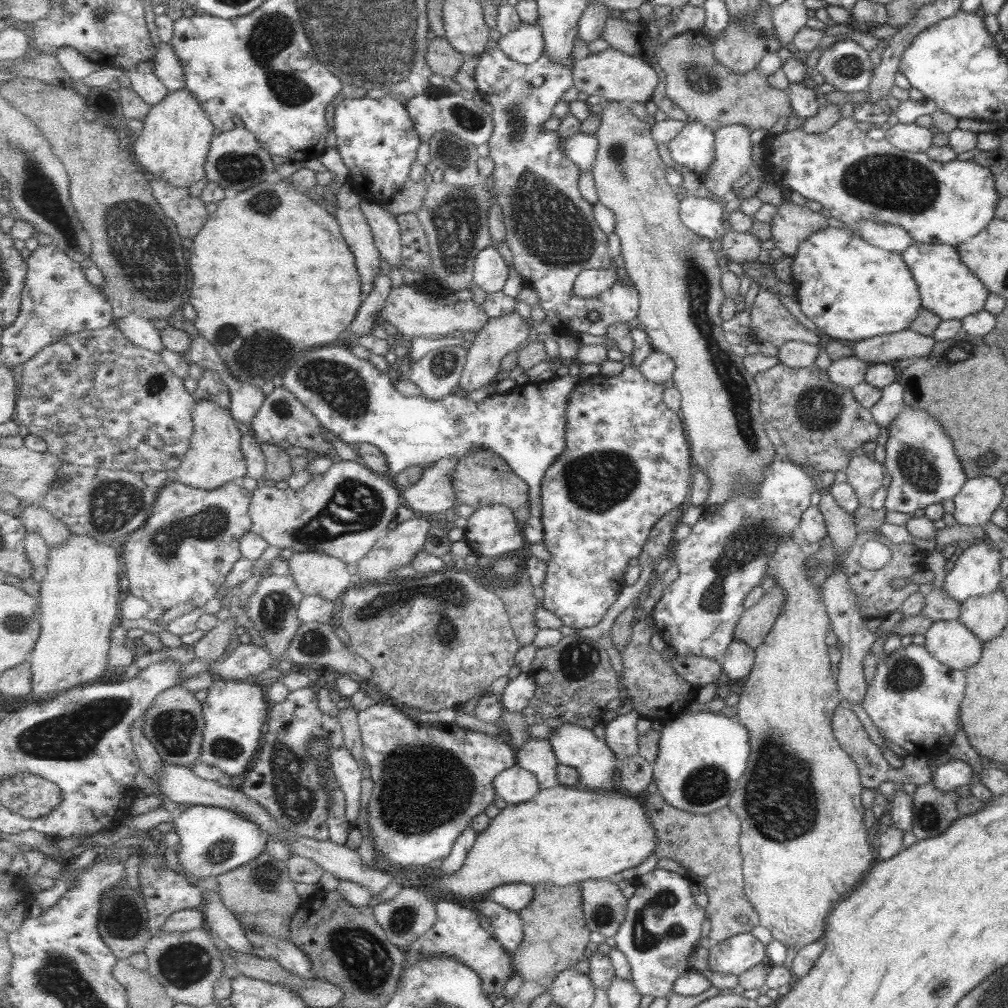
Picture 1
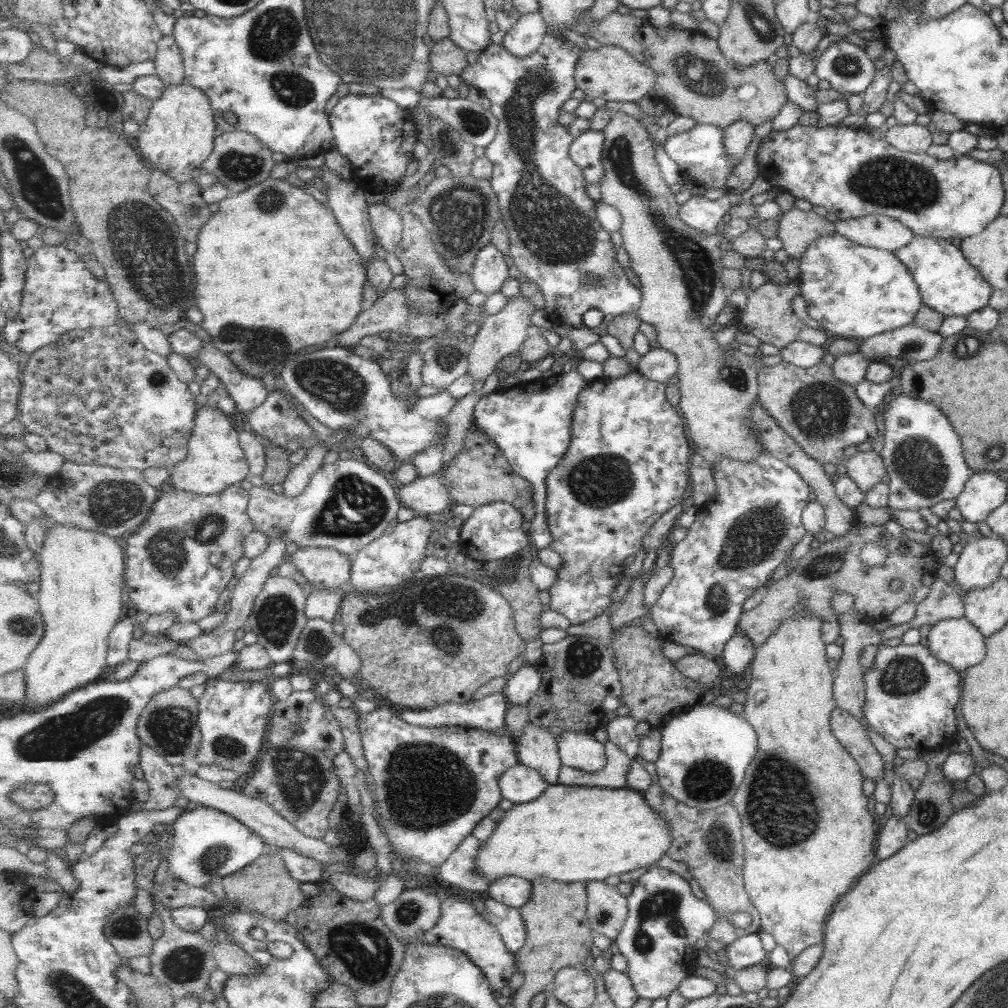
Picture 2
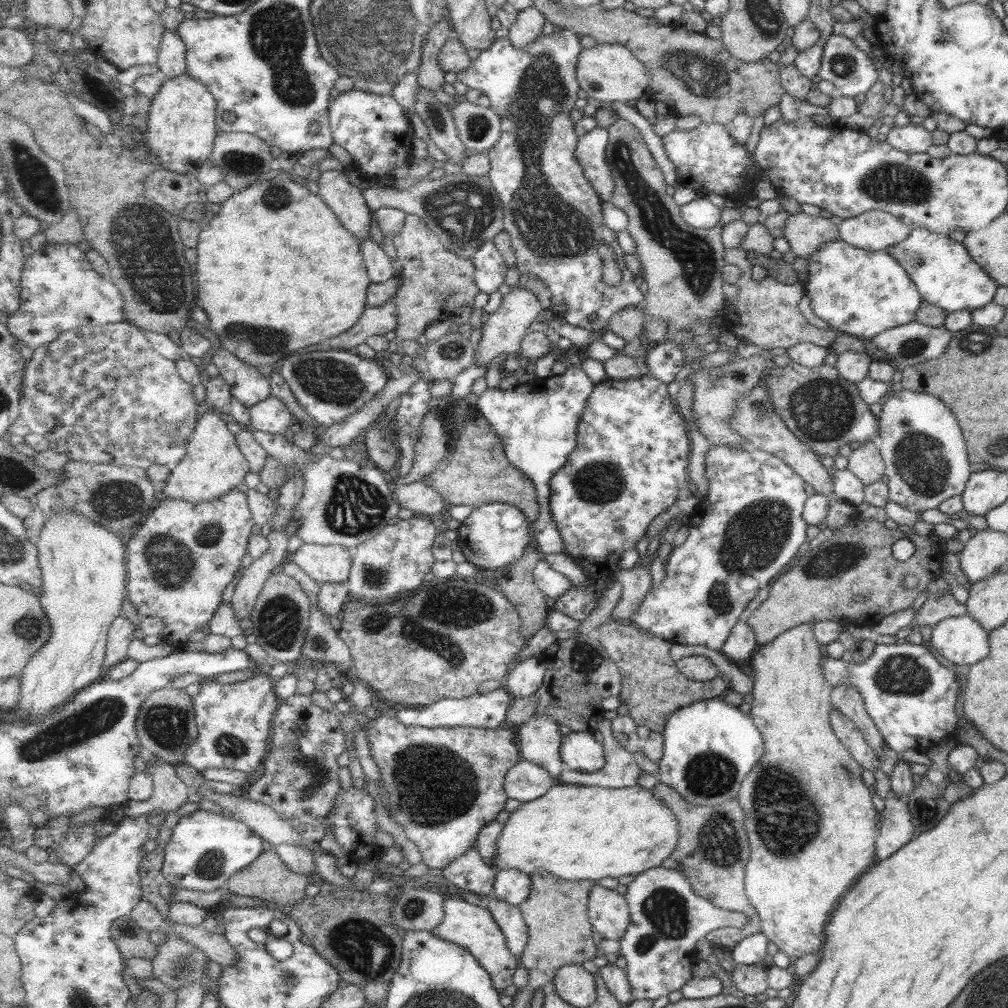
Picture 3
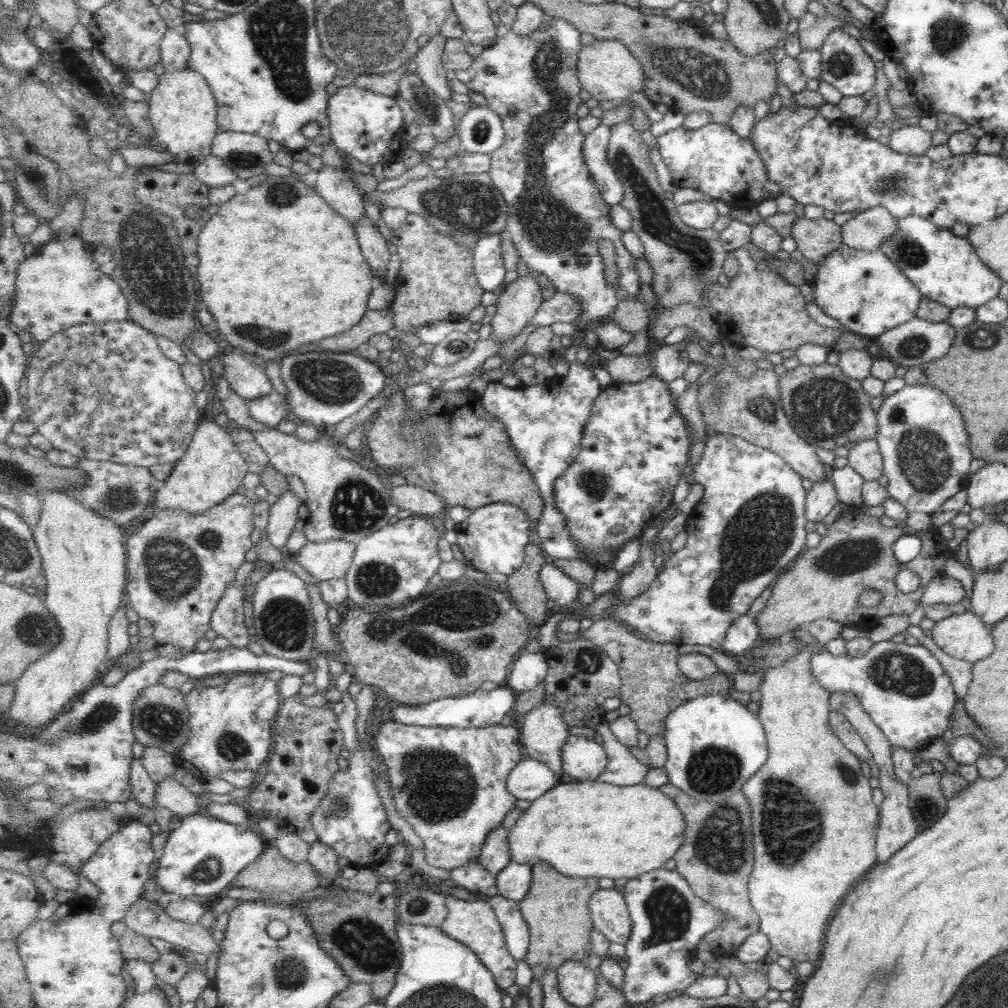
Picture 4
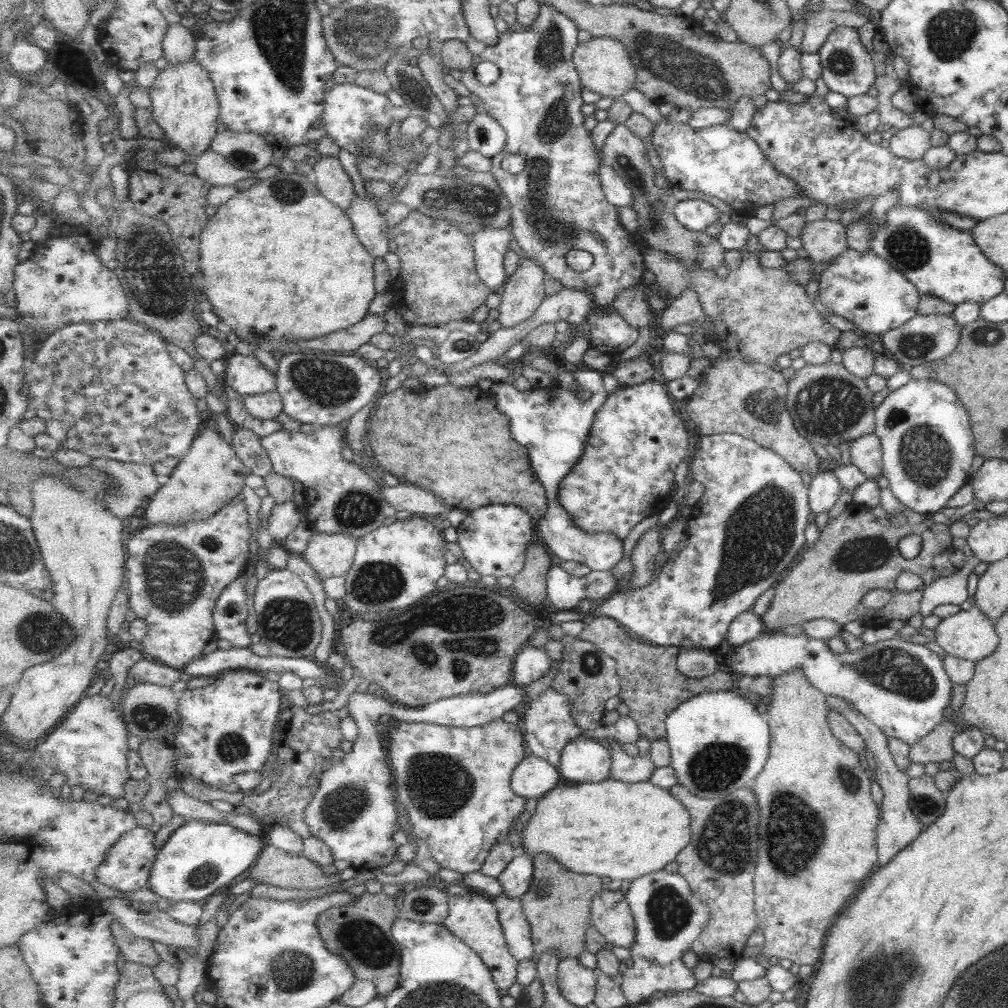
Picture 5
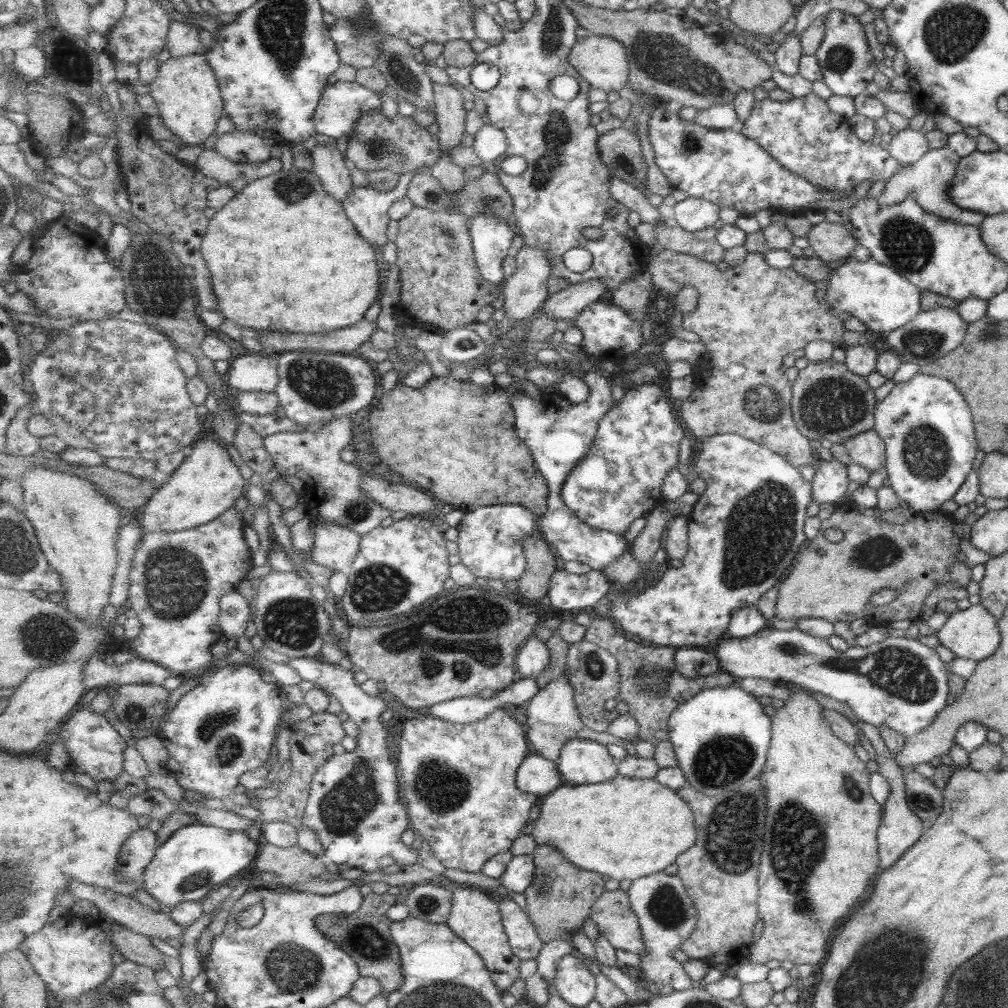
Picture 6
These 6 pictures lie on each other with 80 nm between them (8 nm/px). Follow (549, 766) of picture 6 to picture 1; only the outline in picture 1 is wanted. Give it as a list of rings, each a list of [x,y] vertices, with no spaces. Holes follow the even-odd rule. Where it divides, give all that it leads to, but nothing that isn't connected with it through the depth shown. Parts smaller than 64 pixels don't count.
[[[519,766],[508,768],[494,780],[498,796],[506,804],[519,804],[534,798],[541,790],[534,772]]]

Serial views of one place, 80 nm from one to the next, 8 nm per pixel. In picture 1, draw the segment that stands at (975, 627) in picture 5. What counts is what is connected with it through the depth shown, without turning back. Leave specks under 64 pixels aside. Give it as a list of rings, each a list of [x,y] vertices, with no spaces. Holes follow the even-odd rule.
[[[937,620],[924,633],[923,646],[937,662],[964,671],[979,660],[982,642],[957,620]]]

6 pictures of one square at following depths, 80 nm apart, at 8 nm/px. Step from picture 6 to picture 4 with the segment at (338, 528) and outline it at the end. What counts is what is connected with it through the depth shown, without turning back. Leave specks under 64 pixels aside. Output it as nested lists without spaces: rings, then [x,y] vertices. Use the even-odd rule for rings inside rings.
[[[346,540],[308,543],[295,554],[295,562],[318,582],[345,579],[354,564],[357,544]]]

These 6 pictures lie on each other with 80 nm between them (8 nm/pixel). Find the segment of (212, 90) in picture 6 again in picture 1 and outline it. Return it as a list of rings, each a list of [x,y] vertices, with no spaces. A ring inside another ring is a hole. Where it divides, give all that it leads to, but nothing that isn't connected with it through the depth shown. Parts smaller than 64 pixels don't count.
[[[189,89],[175,90],[173,93],[168,92],[167,97],[161,103],[152,107],[147,118],[143,121],[143,126],[142,131],[135,135],[134,141],[129,142],[129,144],[136,162],[144,170],[153,176],[167,180],[173,186],[193,186],[207,177],[206,162],[211,152],[212,142],[218,132],[209,119],[207,111],[203,109],[203,105],[197,101],[197,97]]]

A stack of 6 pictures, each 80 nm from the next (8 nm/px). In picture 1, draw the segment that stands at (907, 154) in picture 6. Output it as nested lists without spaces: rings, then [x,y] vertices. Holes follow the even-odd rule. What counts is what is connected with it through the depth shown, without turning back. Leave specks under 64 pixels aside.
[[[897,123],[885,130],[884,140],[901,151],[925,153],[932,146],[932,133],[915,123]]]

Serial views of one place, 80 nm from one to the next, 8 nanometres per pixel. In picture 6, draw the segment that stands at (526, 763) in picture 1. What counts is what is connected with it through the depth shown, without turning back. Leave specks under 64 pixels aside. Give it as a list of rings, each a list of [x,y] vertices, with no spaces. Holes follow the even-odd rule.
[[[566,671],[557,680],[553,680],[551,685],[539,690],[538,695],[529,702],[526,716],[526,735],[532,752],[554,760],[556,763],[560,761],[562,748],[571,739],[589,739],[603,745],[615,744],[625,749],[627,755],[636,755],[631,741],[622,740],[608,732],[597,732],[583,722],[575,701],[575,689],[571,687],[571,680]]]

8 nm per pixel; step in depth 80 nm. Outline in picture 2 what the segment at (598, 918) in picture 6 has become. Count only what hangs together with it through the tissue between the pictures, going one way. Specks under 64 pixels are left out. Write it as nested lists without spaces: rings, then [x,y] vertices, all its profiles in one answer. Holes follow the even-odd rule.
[[[588,881],[587,916],[595,933],[615,942],[630,914],[628,897],[604,881]]]

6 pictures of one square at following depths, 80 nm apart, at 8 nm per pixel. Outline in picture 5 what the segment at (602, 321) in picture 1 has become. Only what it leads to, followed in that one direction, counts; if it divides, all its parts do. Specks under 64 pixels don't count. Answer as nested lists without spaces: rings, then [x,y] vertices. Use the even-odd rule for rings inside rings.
[[[541,2],[540,7],[539,18],[533,26],[522,32],[506,30],[501,34],[499,44],[487,46],[479,55],[478,61],[491,61],[499,66],[501,78],[496,84],[483,86],[477,80],[477,62],[469,69],[451,69],[450,74],[469,92],[481,99],[486,113],[495,121],[499,121],[507,132],[507,146],[501,154],[492,158],[491,171],[511,203],[510,231],[514,234],[513,238],[517,240],[524,254],[538,260],[537,264],[540,264],[554,280],[559,281],[563,288],[578,288],[592,292],[594,310],[609,308],[607,306],[613,305],[614,300],[622,292],[642,283],[641,276],[646,267],[646,259],[642,252],[647,246],[645,242],[637,241],[639,235],[636,232],[629,232],[624,224],[621,224],[619,207],[607,201],[600,177],[602,154],[595,147],[592,131],[589,132],[583,126],[585,116],[581,114],[581,107],[585,102],[581,98],[581,92],[586,86],[583,85],[574,61],[575,51],[580,45],[577,38],[580,28],[574,20],[559,12],[554,6]],[[509,154],[524,156],[525,166],[520,173],[510,174],[503,170],[501,162]],[[574,248],[593,254],[595,261],[589,270],[577,272],[567,264],[566,254]]]

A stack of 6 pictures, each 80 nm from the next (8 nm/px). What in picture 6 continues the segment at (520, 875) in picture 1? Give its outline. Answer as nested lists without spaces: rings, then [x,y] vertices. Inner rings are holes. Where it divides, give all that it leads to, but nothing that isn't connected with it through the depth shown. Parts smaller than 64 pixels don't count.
[[[617,775],[599,784],[562,786],[542,797],[539,807],[539,817],[531,825],[537,846],[550,844],[579,868],[618,881],[665,870],[698,839],[690,804],[656,778]]]

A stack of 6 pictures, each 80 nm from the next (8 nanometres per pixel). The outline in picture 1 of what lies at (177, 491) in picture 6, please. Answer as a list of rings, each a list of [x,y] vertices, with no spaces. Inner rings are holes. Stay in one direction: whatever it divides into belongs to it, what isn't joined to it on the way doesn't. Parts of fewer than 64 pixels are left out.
[[[201,399],[196,401],[192,416],[194,435],[191,448],[182,466],[173,472],[173,479],[195,488],[214,489],[222,487],[225,483],[240,482],[241,478],[247,477],[248,466],[242,449],[242,434],[230,409],[212,400]]]

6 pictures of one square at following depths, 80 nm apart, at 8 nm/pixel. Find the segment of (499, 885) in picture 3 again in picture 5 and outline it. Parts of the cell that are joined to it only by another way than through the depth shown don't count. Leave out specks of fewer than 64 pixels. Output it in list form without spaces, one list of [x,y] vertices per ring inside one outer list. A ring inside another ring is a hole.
[[[518,853],[497,879],[503,885],[505,895],[521,900],[530,891],[534,874],[534,857]]]

